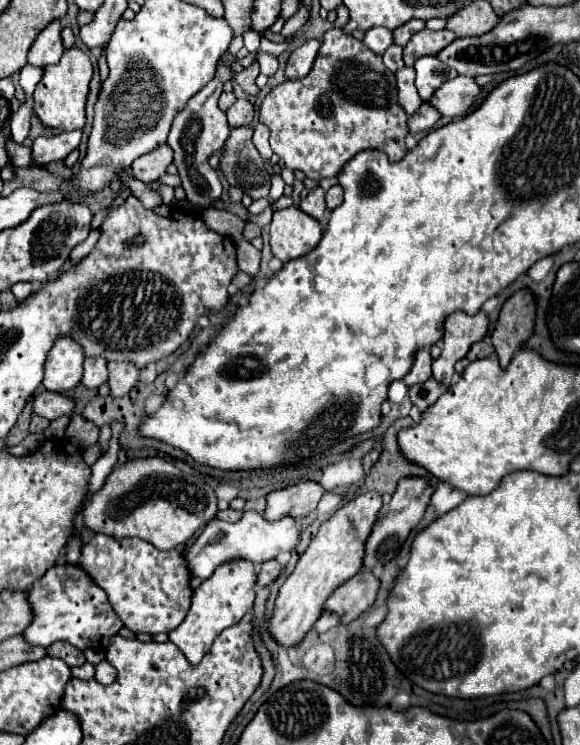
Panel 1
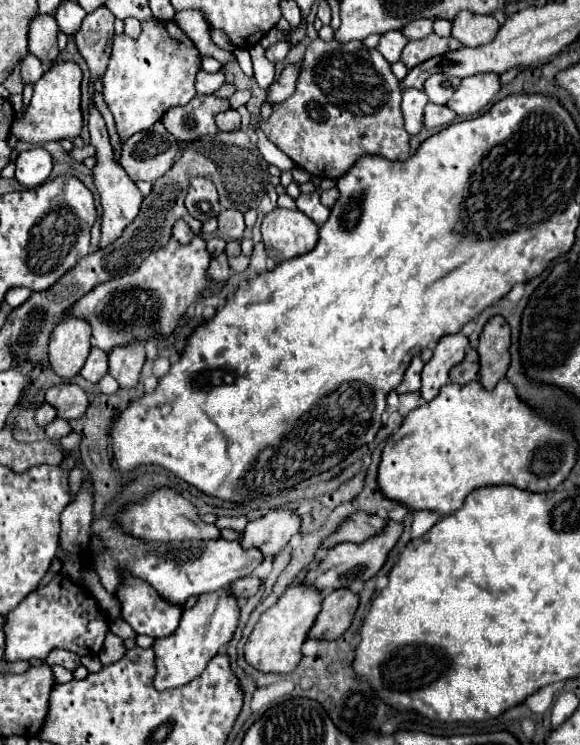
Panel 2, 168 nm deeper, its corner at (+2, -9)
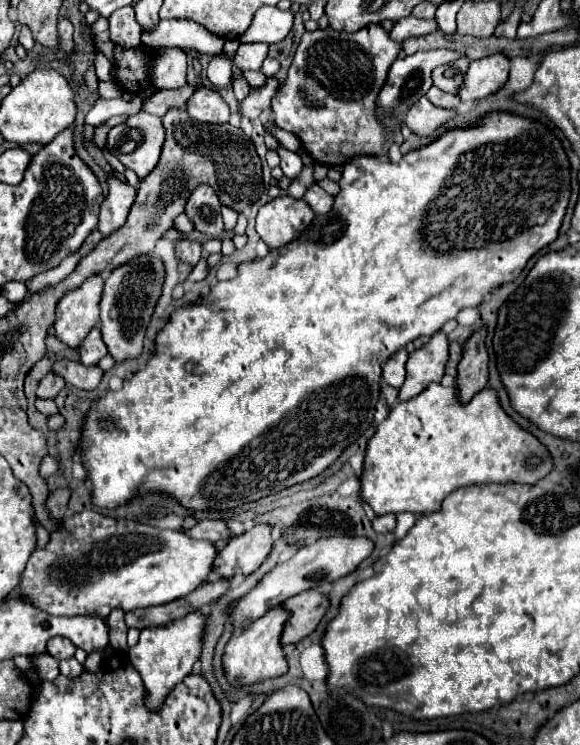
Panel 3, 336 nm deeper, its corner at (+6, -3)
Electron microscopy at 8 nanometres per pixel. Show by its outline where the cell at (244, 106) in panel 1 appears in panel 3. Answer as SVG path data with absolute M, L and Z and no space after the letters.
M206 87L198 89L188 99L188 113L192 119L202 123L228 123L230 107L228 103L216 93Z

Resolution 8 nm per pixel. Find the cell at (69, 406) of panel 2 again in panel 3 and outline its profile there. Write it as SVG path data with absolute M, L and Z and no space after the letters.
M56 361L54 363L54 373L58 377L62 377L68 385L76 387L76 389L84 389L84 391L92 391L98 387L100 379L102 379L102 369L100 367L92 367L88 369L86 365L74 363L74 361Z

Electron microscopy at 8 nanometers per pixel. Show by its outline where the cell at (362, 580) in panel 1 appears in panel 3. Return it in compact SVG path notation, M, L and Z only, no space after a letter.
M312 589L308 593L290 597L282 607L286 607L292 613L288 625L284 627L282 643L298 643L316 631L318 623L330 607L330 597L328 593Z

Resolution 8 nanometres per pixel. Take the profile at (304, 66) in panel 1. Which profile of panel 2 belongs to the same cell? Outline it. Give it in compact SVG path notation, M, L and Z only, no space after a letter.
M286 65L286 69L280 73L280 77L270 85L270 89L266 93L266 101L270 105L276 105L276 103L288 99L294 93L296 79L298 79L298 67Z

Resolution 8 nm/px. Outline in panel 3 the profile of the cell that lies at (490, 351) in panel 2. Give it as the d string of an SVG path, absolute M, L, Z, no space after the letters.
M484 325L464 343L464 355L458 365L458 379L456 379L460 401L464 403L468 403L488 383L486 335L488 327Z

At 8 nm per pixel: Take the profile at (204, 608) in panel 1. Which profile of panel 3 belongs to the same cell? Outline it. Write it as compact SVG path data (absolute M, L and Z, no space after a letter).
M192 611L186 617L176 619L168 625L144 629L140 633L138 645L132 647L128 655L144 681L144 687L148 693L146 705L150 709L158 709L158 705L172 691L172 687L178 685L192 671L194 663L200 659L200 653L202 653L204 633L206 633L206 615L202 615L200 611Z

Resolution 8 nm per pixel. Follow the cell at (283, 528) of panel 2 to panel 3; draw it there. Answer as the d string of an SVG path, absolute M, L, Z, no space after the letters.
M258 523L250 531L232 537L230 543L218 553L216 573L230 579L234 575L250 575L256 571L272 551L272 527Z

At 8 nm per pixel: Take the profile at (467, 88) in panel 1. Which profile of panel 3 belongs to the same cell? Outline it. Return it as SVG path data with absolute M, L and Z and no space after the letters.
M490 55L470 61L458 97L462 101L474 101L496 93L508 81L508 65L510 61L504 55Z

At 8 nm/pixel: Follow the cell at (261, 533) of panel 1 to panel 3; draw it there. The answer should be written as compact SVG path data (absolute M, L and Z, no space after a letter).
M82 511L62 521L58 531L50 535L46 549L36 549L24 569L20 581L22 595L36 603L40 609L46 609L52 615L98 615L108 617L112 609L120 607L132 611L138 607L166 605L178 597L184 597L196 591L206 583L218 549L210 541L196 541L182 531L160 529L148 523L112 519L96 511Z

